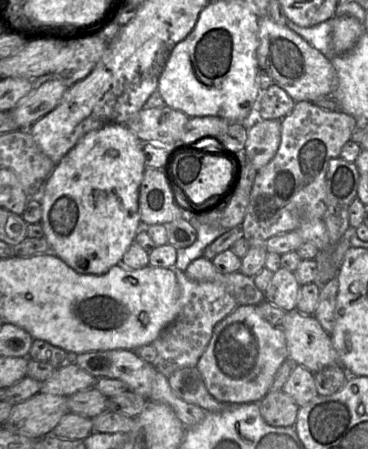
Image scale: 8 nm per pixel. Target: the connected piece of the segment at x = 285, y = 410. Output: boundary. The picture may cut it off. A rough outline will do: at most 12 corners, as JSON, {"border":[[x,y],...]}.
{"border":[[283,390],[259,401],[264,421],[294,426],[300,408]]}

